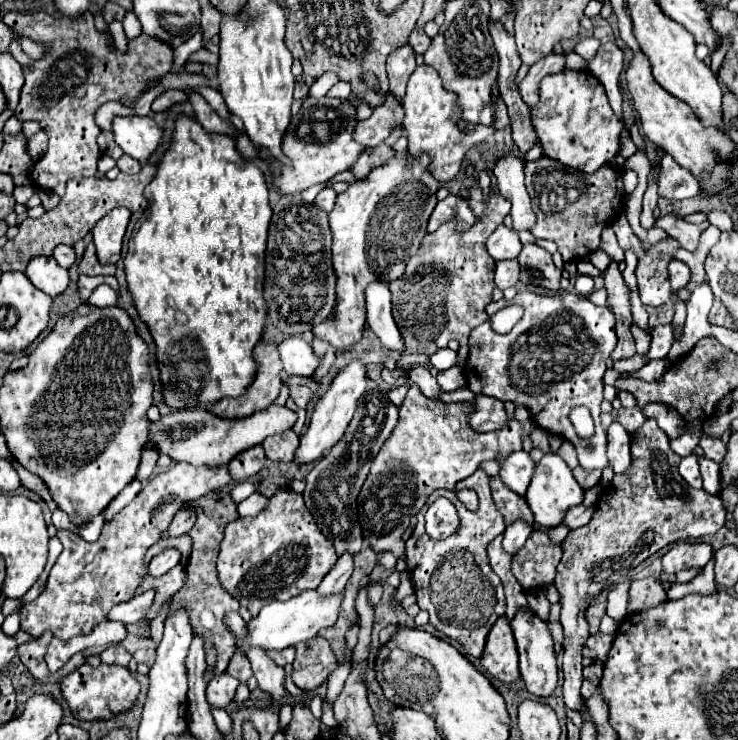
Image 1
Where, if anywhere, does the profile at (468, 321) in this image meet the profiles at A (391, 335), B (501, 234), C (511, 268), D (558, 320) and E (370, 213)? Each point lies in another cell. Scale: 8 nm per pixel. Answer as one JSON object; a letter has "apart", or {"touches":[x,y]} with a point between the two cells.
{"A":{"touches":[394,319]},"B":{"touches":[486,241]},"C":{"touches":[494,275]},"D":{"touches":[478,325]},"E":{"touches":[408,261]}}

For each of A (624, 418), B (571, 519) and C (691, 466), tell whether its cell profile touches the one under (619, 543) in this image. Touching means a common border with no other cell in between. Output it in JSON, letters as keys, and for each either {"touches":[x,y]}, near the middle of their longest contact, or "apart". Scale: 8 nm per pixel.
{"A":{"touches":[639,426]},"B":{"touches":[587,522]},"C":{"touches":[684,479]}}

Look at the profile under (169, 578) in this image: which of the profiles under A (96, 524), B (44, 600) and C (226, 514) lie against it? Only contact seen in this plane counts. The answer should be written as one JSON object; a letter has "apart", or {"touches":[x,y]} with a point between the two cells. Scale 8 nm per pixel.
{"A":"apart","B":{"touches":[139,584]},"C":{"touches":[184,583]}}

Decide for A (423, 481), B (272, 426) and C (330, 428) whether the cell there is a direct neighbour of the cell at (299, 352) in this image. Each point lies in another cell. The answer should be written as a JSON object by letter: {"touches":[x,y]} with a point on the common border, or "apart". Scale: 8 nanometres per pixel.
{"A":"apart","B":"apart","C":"apart"}

